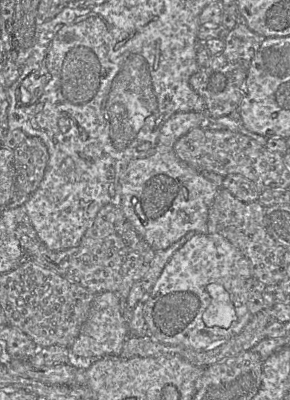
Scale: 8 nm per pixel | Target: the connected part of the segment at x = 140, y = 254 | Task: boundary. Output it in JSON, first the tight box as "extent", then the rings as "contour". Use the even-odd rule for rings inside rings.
{"extent":[16,204,155,324],"contour":[[[108,204],[101,208],[79,245],[61,252],[51,251],[45,246],[38,238],[28,216],[18,224],[16,236],[27,259],[80,284],[94,294],[109,291],[118,295],[128,324],[131,313],[126,305],[126,298],[133,284],[140,281],[149,271],[155,251],[135,231],[120,207]]]}

